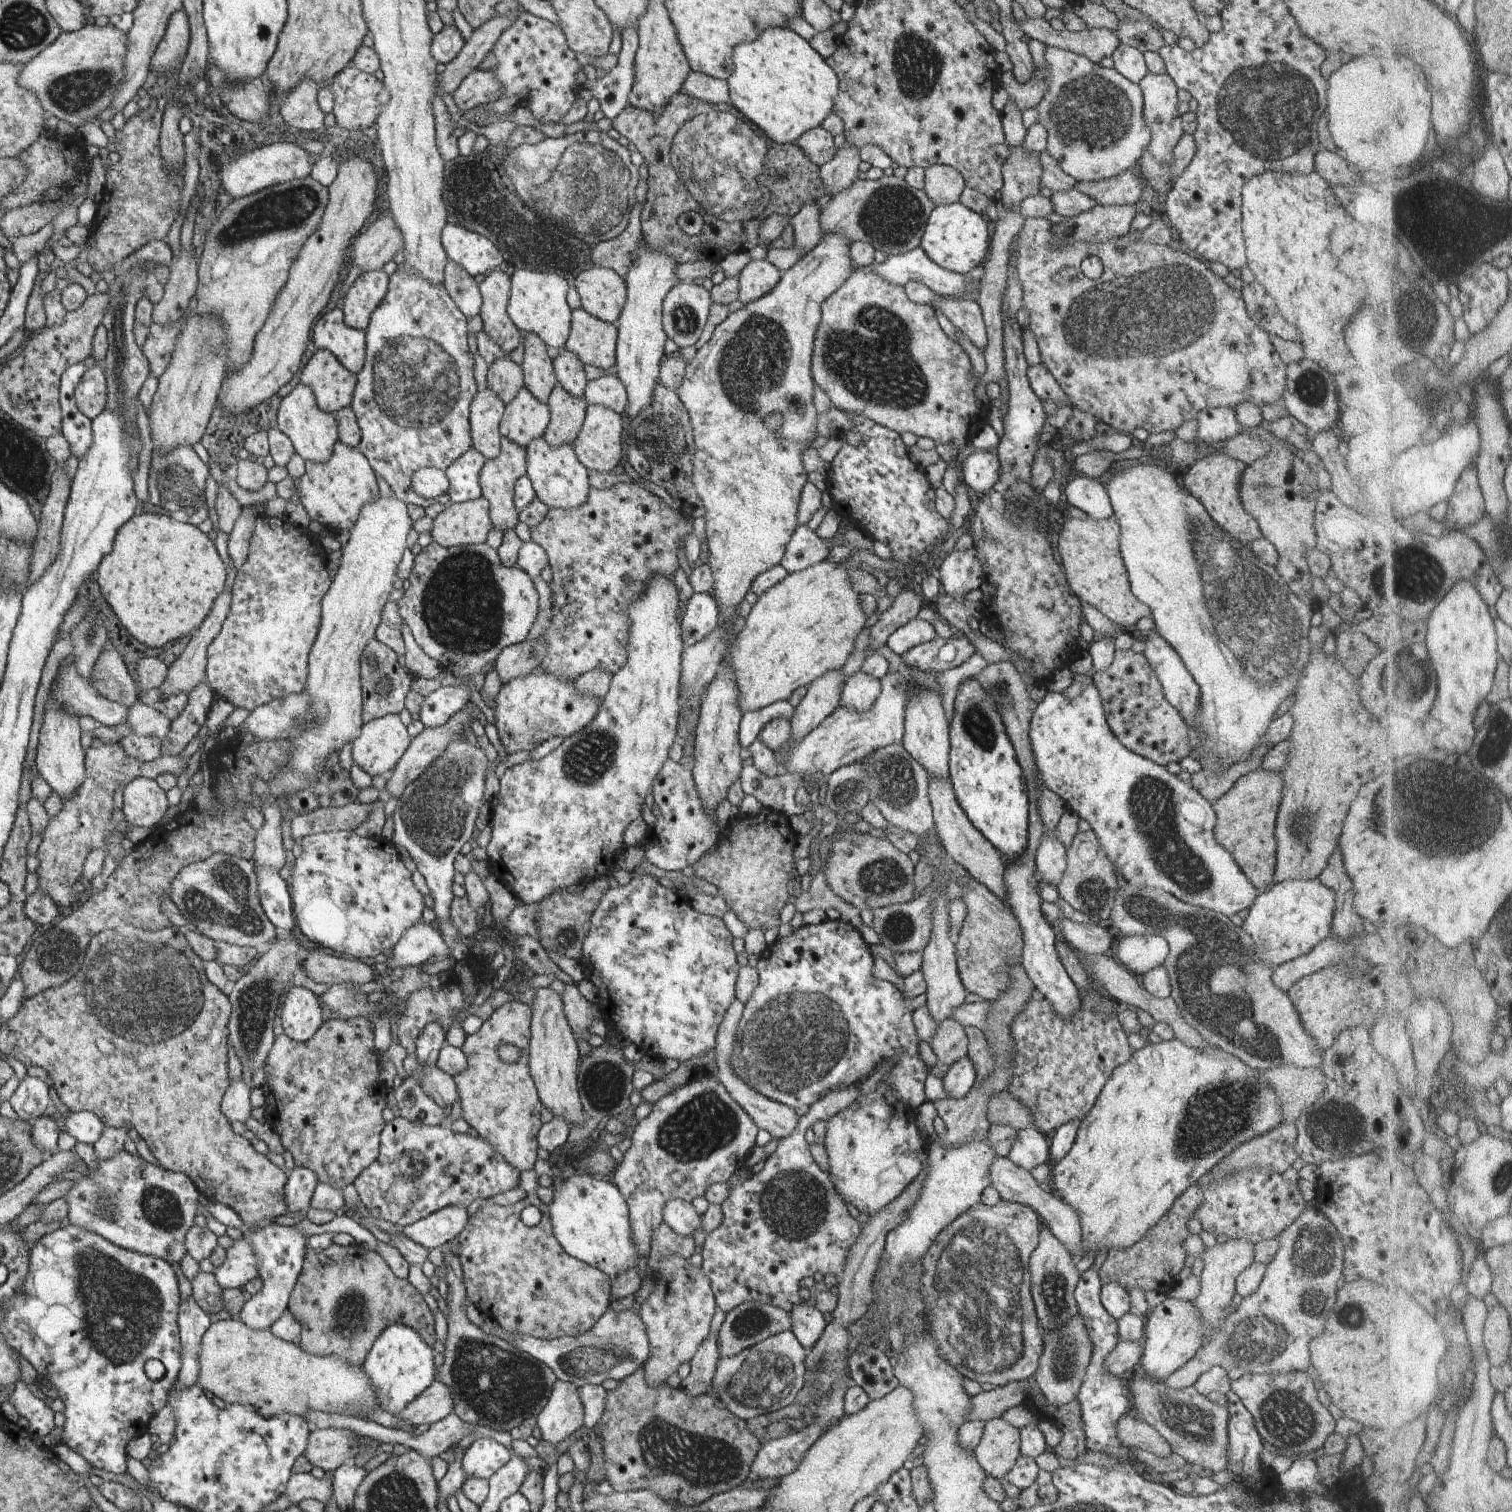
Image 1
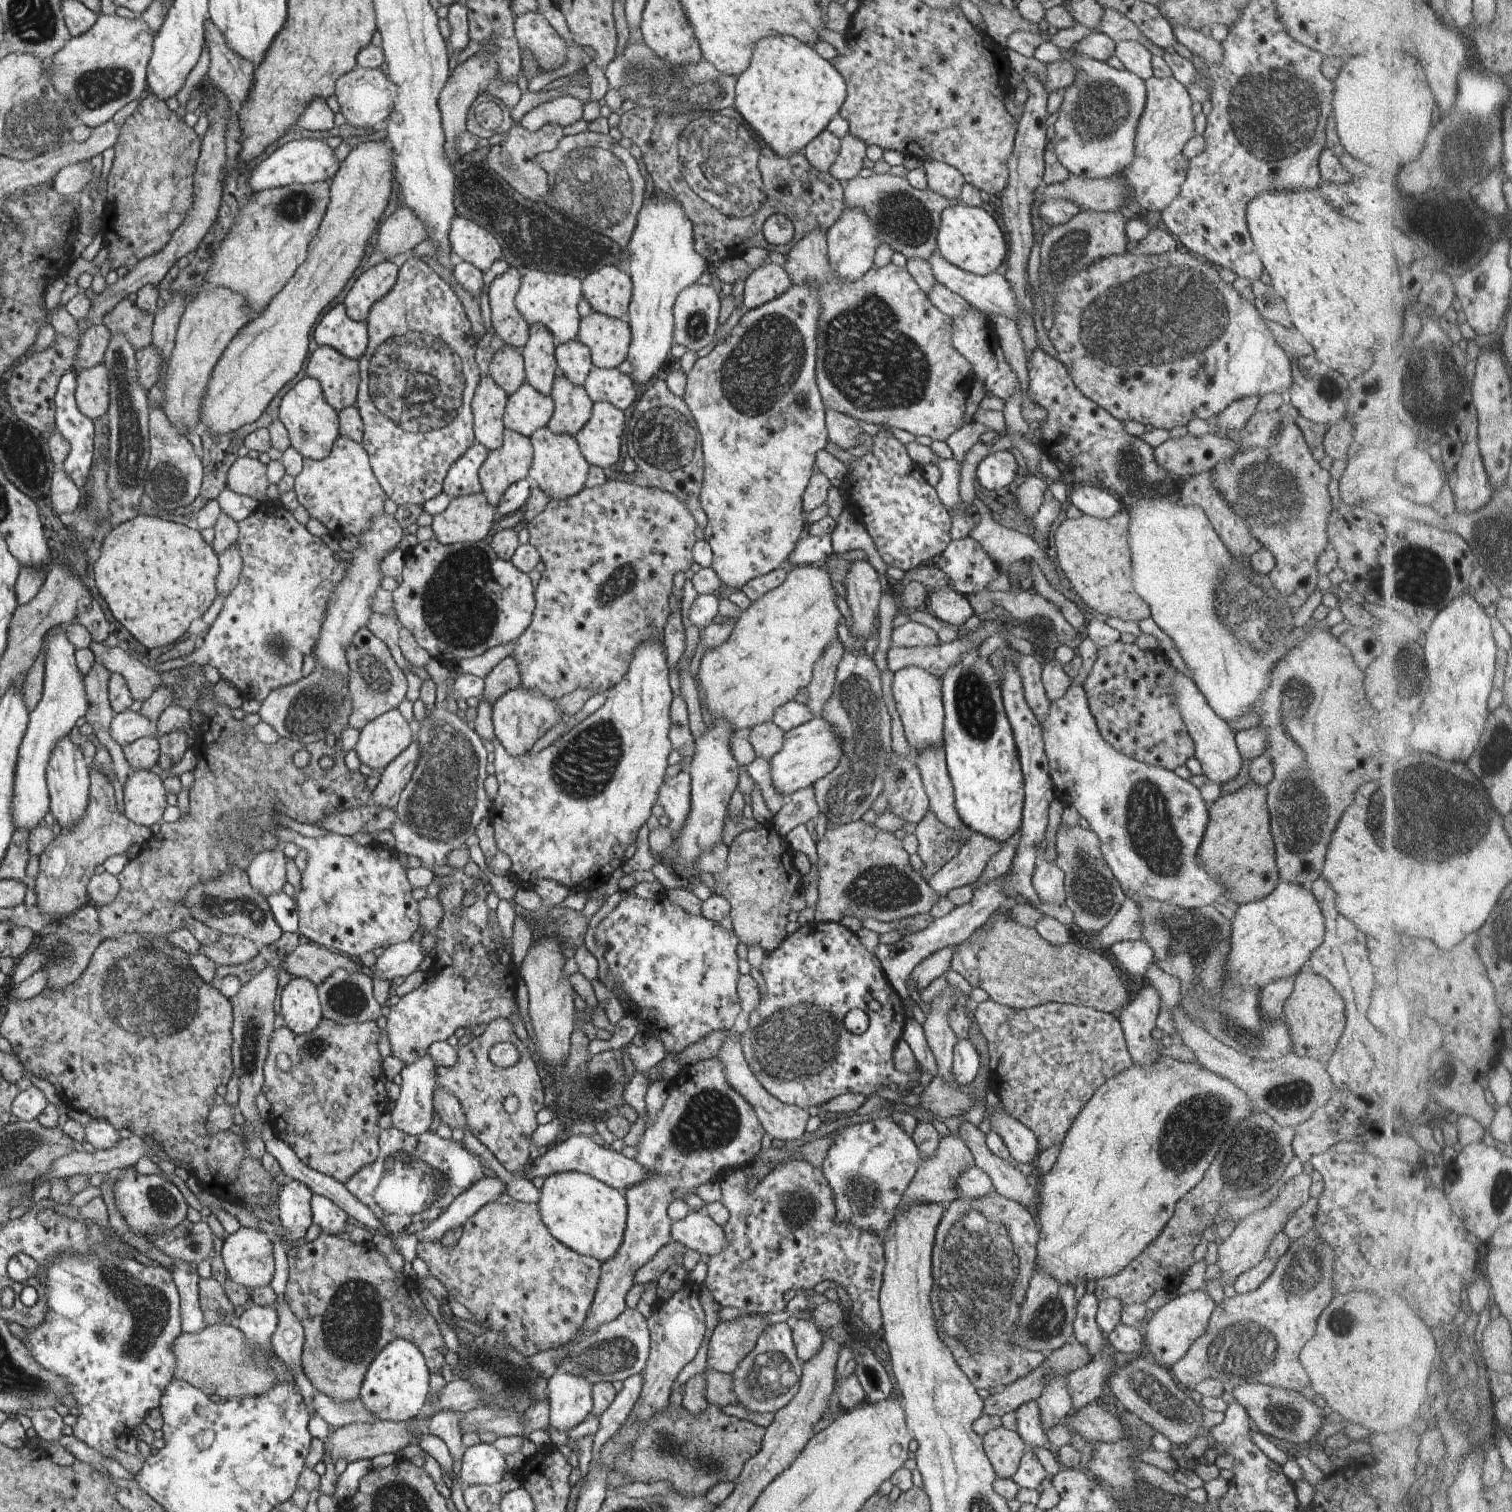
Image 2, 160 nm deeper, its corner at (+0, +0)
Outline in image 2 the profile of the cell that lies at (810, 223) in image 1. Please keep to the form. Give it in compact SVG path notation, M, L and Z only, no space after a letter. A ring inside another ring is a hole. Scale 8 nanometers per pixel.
M809 230L785 257L785 264L782 268L787 272L791 284L801 284L801 282L813 282L813 290L817 290L817 304L821 306L819 318L817 318L817 336L816 336L816 358L815 358L815 383L819 392L821 403L824 408L831 408L839 413L857 421L863 421L868 424L886 425L900 430L907 431L916 436L927 436L932 441L945 441L953 432L956 432L963 426L963 415L965 412L965 388L962 388L963 380L969 378L971 364L960 356L950 344L951 318L941 312L938 312L930 303L926 296L917 288L911 276L905 268L899 268L888 263L883 267L869 268L857 280L845 281L842 274L838 274L829 268L827 256L825 256L825 237L821 230Z

